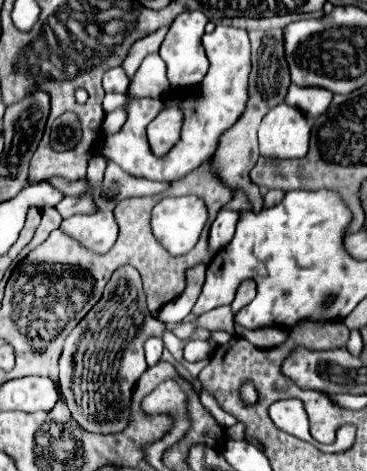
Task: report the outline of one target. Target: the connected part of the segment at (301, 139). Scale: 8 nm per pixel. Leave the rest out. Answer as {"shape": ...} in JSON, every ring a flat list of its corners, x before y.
{"shape":[[285,102,277,104,269,110,259,128,261,156,303,158,309,150,311,126,313,122,309,122,299,108]]}

